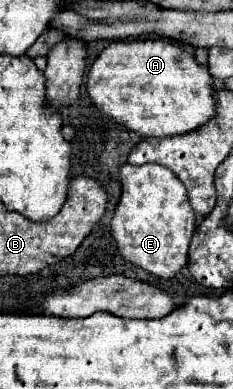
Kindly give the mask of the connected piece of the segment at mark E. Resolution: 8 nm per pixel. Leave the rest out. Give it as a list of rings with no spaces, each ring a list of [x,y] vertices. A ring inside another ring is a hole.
[[[158,164],[120,168],[122,196],[110,222],[112,236],[124,260],[160,278],[174,278],[188,262],[188,246],[196,230],[196,214],[178,176]]]

